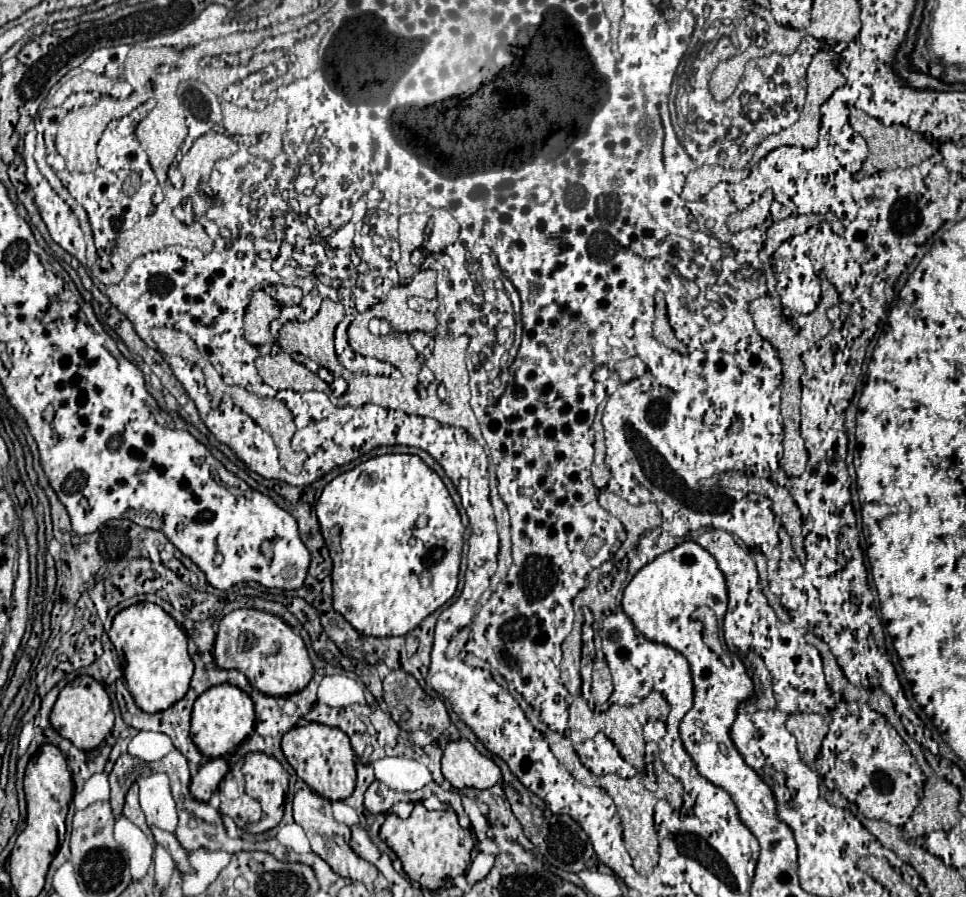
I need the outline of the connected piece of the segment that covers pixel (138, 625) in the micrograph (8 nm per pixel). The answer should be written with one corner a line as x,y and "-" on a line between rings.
139,602
123,608
113,618
109,638
113,646
123,652
127,688
143,712
153,714
167,710
167,706
173,706
179,698
183,698
193,674
193,662
187,654
187,634
161,606
153,602

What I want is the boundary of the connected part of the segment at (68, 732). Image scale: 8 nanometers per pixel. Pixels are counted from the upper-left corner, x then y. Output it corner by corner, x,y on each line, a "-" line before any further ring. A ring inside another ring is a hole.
77,676
73,682
69,682
61,692
59,698
49,714
51,726
67,740
71,740
79,750
93,750
97,748
105,736
113,728
113,708
109,694
105,692
103,684
97,682
91,676

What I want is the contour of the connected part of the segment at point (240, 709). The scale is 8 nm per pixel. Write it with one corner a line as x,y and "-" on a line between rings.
229,682
211,686
193,704
191,740
195,742
199,752
207,758
219,758
233,752
235,746
251,734
253,726
255,726
255,708
251,698

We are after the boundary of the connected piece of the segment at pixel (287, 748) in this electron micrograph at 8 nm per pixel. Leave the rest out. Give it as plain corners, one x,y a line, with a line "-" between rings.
325,724
295,726
281,738
281,750
297,776
327,800
345,800
355,790
355,752
345,732

